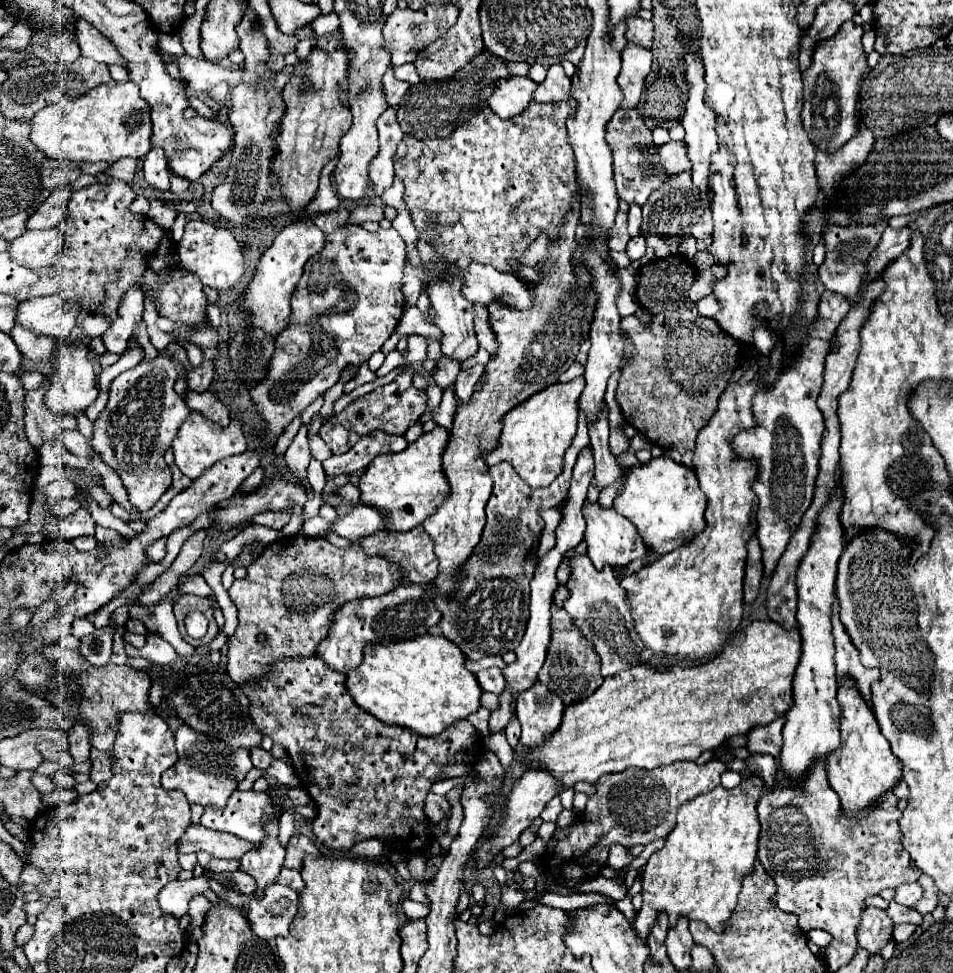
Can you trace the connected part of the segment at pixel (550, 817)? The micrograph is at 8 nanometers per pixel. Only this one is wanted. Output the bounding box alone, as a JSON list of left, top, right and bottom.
[542,797,562,821]

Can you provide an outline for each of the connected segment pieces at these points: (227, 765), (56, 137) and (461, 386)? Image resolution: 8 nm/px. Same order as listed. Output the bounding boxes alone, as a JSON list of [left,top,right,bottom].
[[162,725,254,807],[32,83,150,163],[456,365,484,403]]

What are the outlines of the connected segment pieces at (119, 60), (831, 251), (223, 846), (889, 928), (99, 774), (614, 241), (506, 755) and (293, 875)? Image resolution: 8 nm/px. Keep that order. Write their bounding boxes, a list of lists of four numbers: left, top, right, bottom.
[[78,19,126,67],[818,219,888,297],[178,825,258,859],[858,907,894,955],[90,749,114,783],[608,213,630,251],[483,731,514,770],[278,867,306,893]]

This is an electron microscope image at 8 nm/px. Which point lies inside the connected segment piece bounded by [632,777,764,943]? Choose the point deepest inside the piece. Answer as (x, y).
(698, 874)

